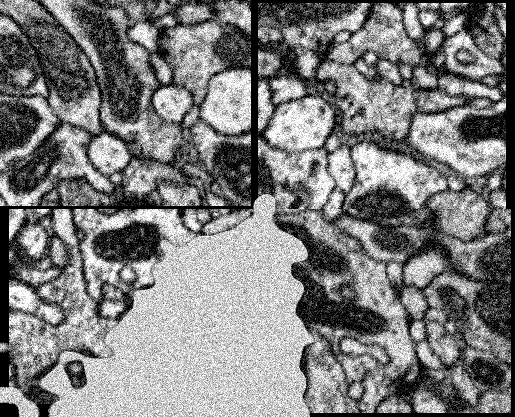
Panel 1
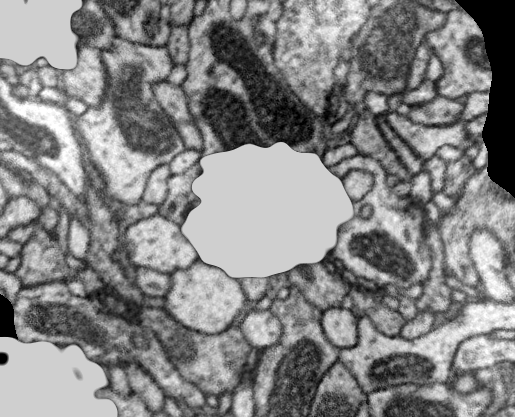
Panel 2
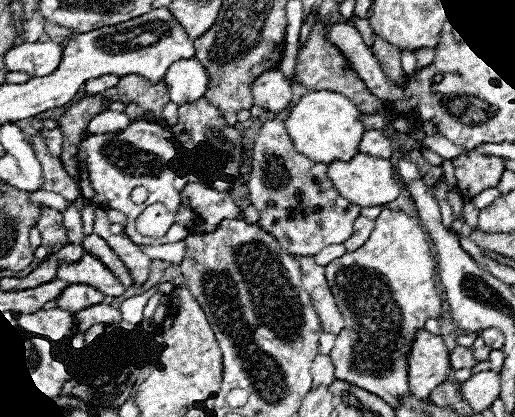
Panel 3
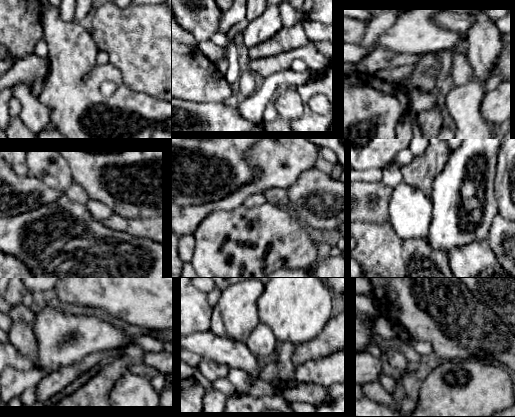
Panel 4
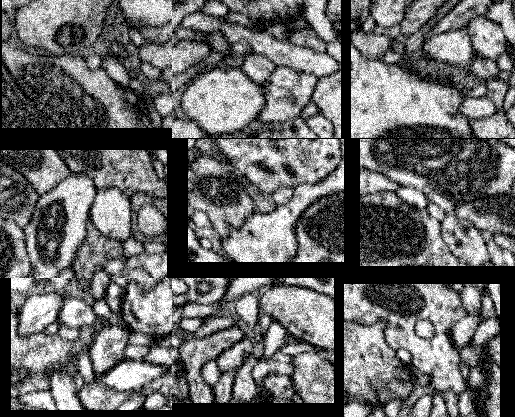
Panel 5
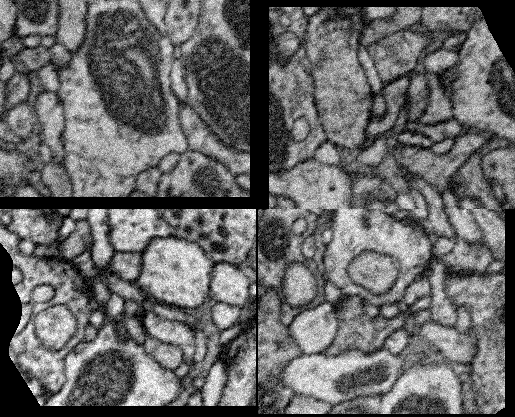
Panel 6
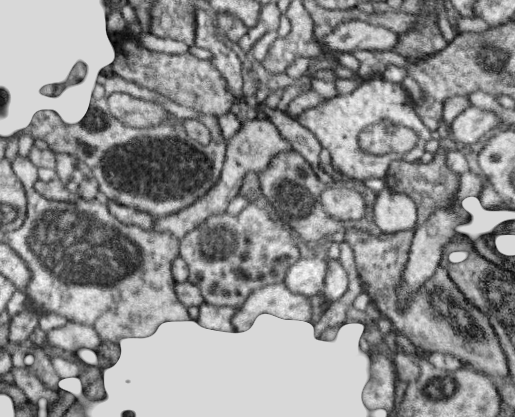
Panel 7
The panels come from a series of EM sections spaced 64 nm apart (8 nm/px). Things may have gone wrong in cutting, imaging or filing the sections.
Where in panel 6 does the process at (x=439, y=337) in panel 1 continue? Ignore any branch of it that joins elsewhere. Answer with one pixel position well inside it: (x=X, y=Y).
(x=183, y=10)

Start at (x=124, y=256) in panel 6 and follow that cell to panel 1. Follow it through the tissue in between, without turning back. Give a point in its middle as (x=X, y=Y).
(x=290, y=87)

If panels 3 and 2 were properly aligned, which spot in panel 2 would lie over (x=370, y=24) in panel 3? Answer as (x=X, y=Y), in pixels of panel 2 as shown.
(x=158, y=401)

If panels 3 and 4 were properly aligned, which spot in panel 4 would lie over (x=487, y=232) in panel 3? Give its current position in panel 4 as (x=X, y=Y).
(x=121, y=378)

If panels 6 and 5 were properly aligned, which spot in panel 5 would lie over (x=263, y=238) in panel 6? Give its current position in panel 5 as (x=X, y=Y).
(x=235, y=185)

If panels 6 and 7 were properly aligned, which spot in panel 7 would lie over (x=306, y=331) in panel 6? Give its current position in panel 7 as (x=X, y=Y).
(x=395, y=221)

